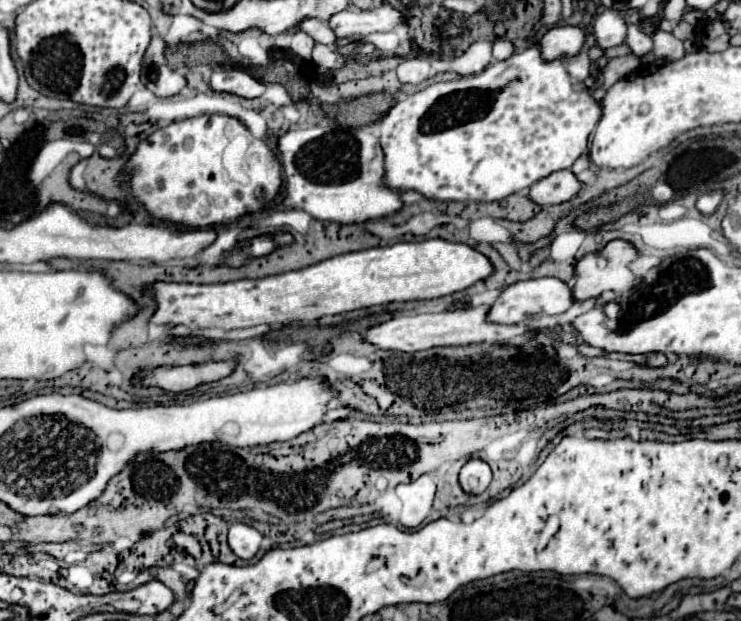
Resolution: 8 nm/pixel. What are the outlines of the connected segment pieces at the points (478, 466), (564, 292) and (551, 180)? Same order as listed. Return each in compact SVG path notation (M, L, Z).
M469 460L459 472L459 484L467 494L481 494L491 482L491 468L483 460Z
M537 278L537 280L521 280L507 286L499 298L493 302L491 310L487 312L487 322L506 325L526 325L527 320L553 316L565 312L573 304L571 288L557 280L557 278Z
M559 170L549 174L531 186L531 200L541 206L553 206L571 200L581 190L579 178L571 170Z

